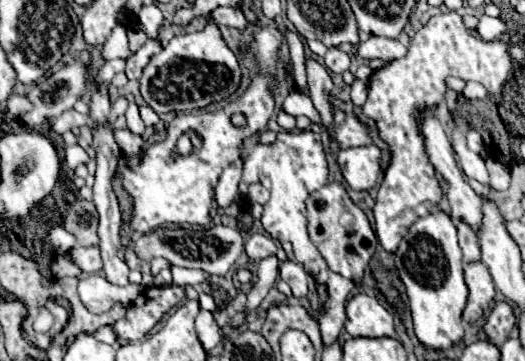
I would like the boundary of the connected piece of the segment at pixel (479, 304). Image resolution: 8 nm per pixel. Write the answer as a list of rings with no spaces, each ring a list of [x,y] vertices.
[[[483,262],[463,264],[465,282],[469,286],[469,302],[463,312],[465,322],[479,322],[487,316],[495,298],[495,284],[491,284],[489,268]]]

